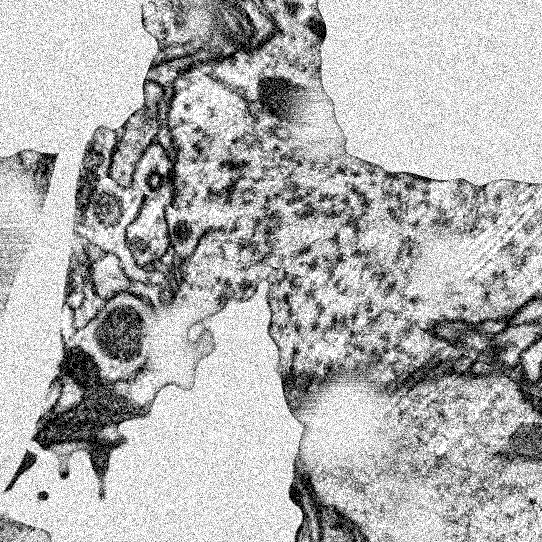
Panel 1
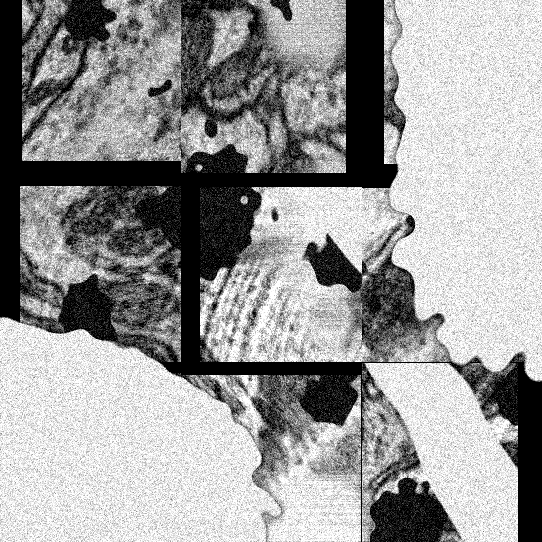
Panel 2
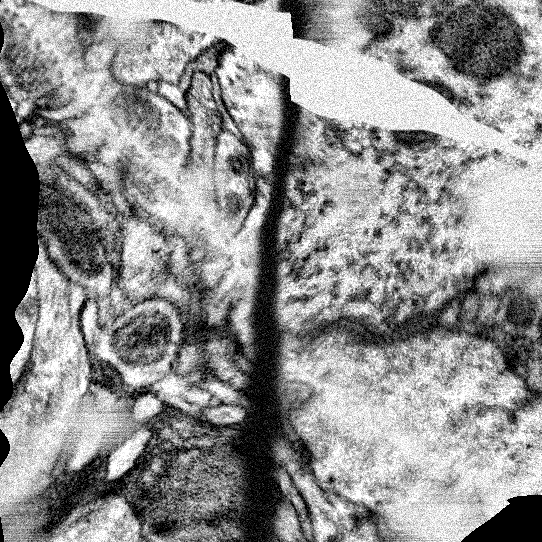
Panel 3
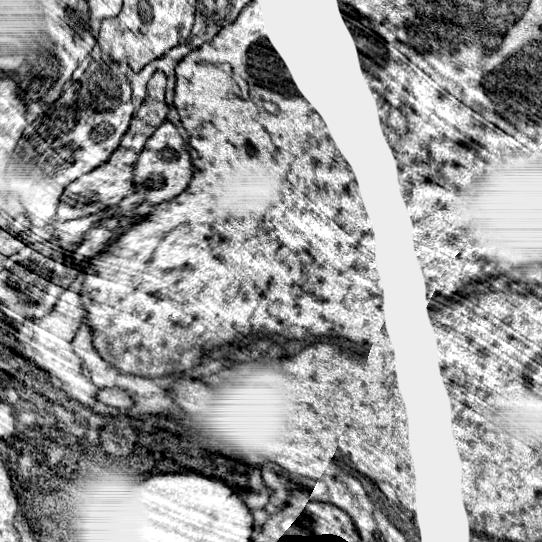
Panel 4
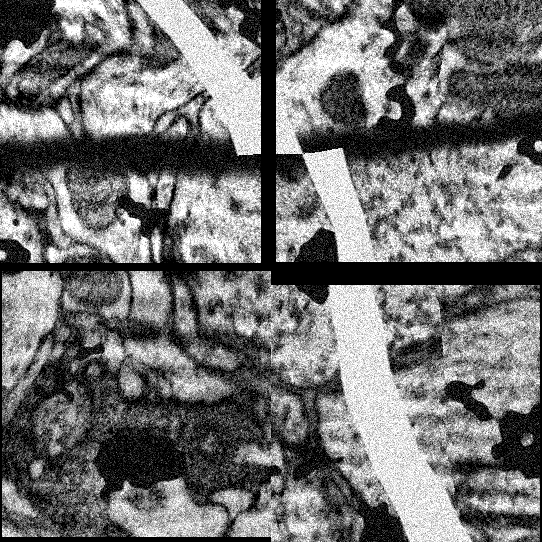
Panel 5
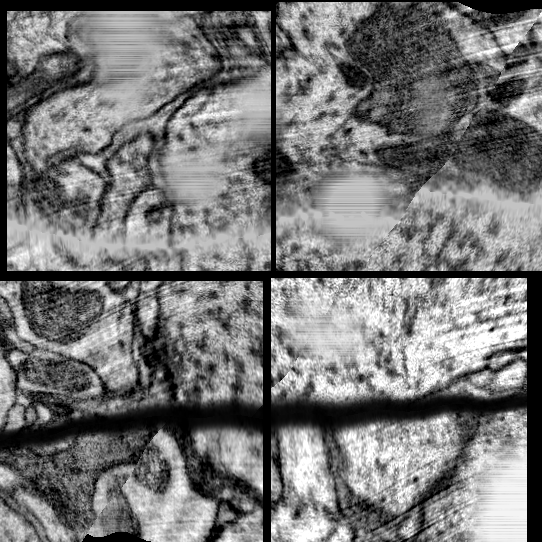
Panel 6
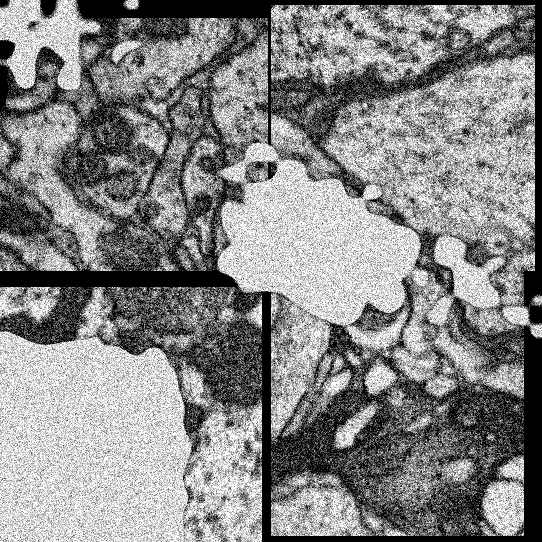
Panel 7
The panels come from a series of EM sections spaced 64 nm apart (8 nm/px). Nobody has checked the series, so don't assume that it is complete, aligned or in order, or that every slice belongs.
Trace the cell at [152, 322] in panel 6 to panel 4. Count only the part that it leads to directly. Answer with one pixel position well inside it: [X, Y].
[165, 161]

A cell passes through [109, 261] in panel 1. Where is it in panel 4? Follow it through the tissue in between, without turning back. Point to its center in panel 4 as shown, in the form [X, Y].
[21, 225]

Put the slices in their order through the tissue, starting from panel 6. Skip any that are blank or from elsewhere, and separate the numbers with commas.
6, 5, 2, 7, 3, 1, 4

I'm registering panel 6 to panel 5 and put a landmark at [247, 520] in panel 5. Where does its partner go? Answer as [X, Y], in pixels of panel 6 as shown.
[236, 534]

